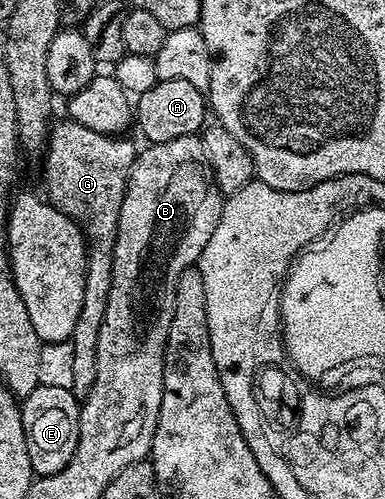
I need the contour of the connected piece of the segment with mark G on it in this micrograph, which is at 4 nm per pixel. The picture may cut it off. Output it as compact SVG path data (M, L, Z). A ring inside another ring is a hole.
M63 118L59 124L55 123L50 129L48 143L44 149L44 157L46 156L46 192L51 204L58 208L70 220L75 220L78 227L81 228L83 236L86 237L86 278L84 284L84 302L80 302L80 314L76 314L76 326L72 330L69 342L73 349L73 383L70 391L74 393L79 402L85 400L86 395L90 393L92 382L96 382L96 342L100 342L100 326L104 326L104 312L108 310L108 294L112 290L112 266L114 265L114 251L116 250L116 238L118 237L118 219L120 218L120 206L124 202L124 194L128 186L128 178L130 171L134 165L134 157L136 155L136 147L130 140L125 140L125 135L119 134L116 136L105 136L96 130L88 130L88 126L80 126L76 121L69 118Z

